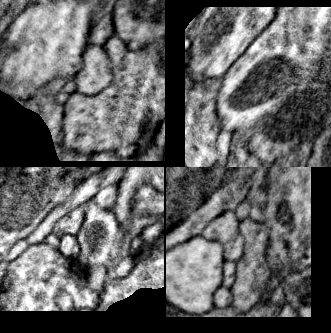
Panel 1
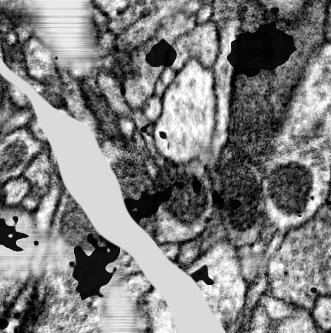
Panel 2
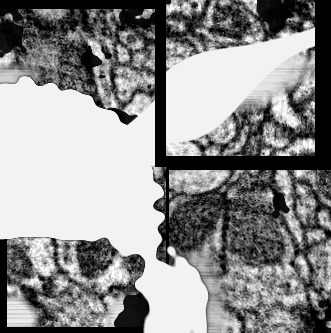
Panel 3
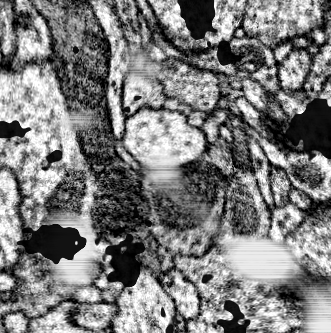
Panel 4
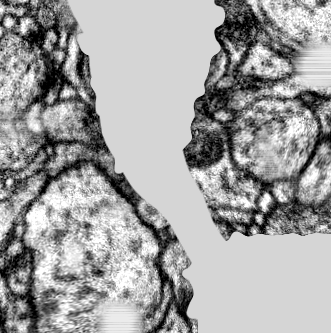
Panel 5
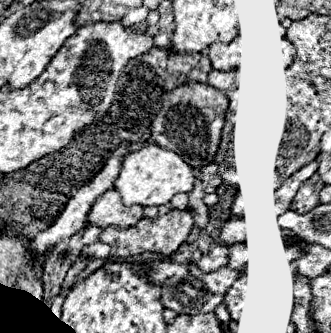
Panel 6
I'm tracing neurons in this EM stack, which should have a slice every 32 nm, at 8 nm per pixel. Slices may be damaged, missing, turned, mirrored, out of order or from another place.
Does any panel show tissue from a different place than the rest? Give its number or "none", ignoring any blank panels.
5

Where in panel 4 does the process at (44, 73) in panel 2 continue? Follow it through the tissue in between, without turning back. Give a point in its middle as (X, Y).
(292, 72)

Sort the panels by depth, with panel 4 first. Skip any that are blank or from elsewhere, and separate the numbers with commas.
4, 6, 3, 1, 2

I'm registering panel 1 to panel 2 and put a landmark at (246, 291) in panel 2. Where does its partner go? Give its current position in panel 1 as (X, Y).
(24, 8)

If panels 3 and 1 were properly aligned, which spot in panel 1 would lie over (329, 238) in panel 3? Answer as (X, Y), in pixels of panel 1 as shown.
(57, 253)

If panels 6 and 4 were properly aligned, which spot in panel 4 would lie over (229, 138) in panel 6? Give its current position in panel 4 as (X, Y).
(228, 216)

